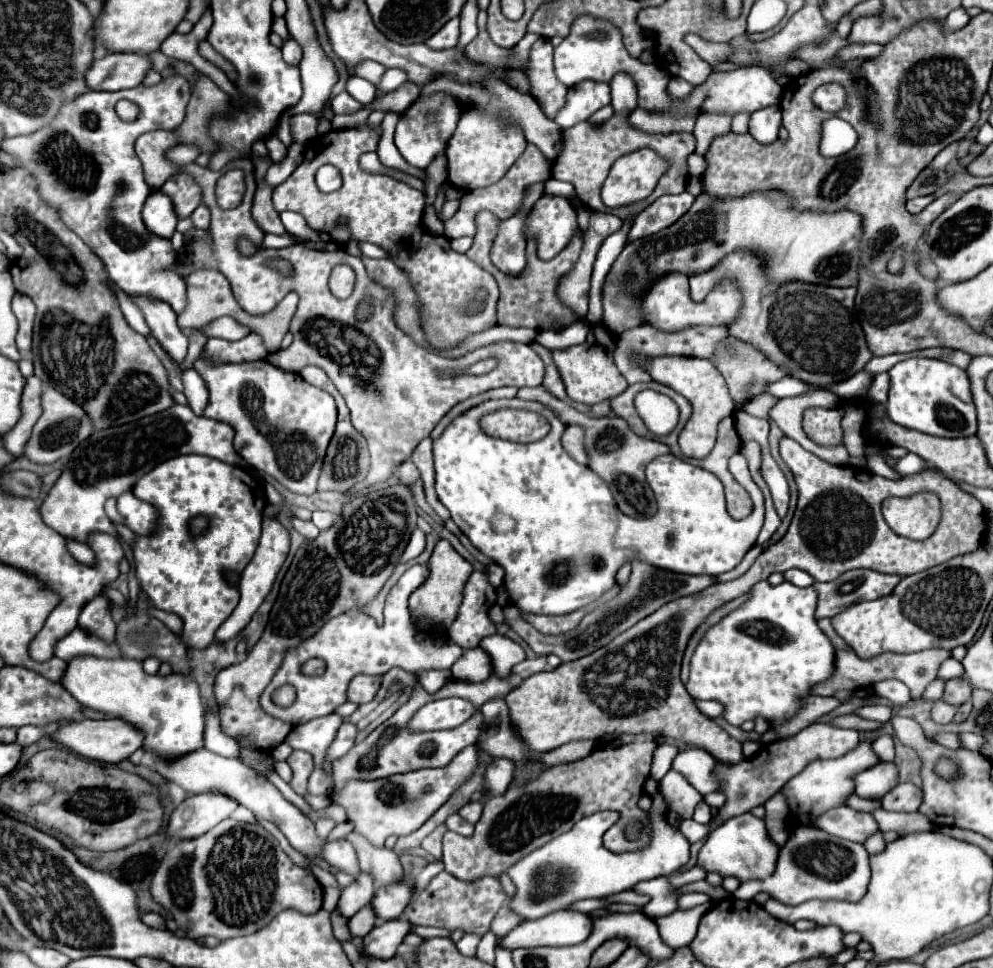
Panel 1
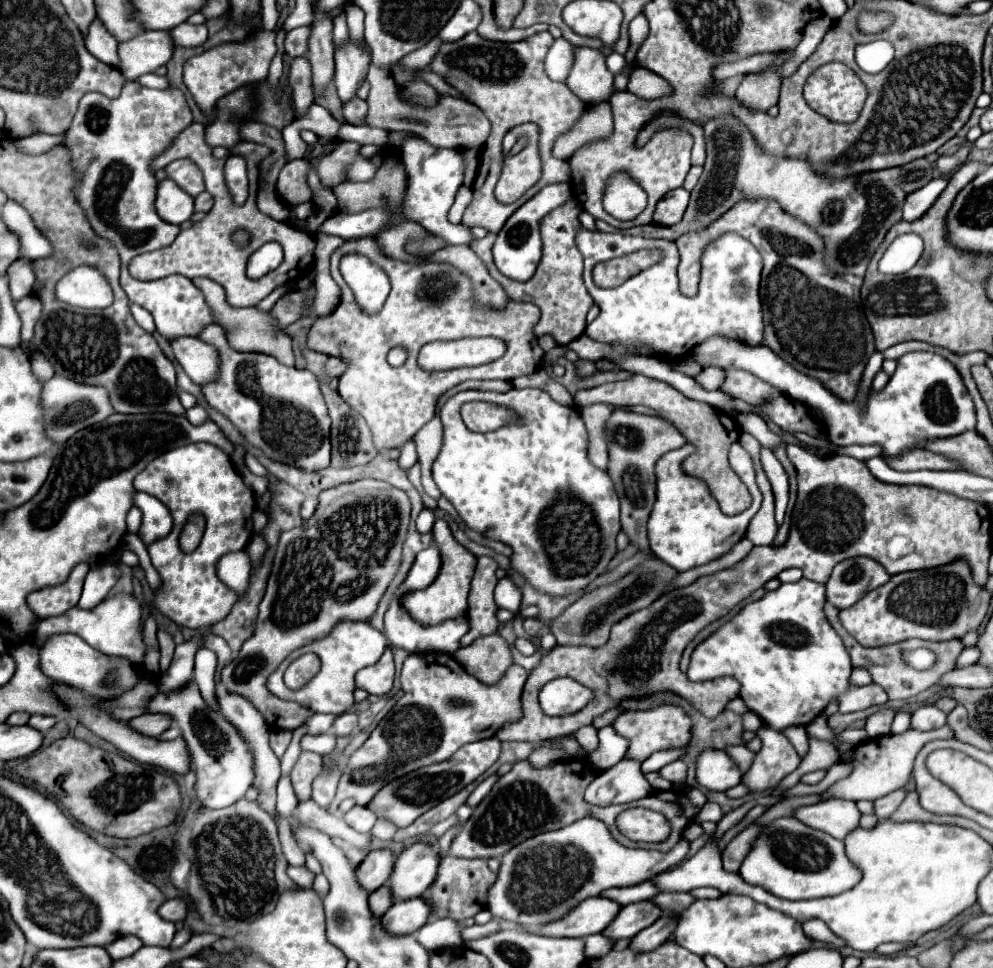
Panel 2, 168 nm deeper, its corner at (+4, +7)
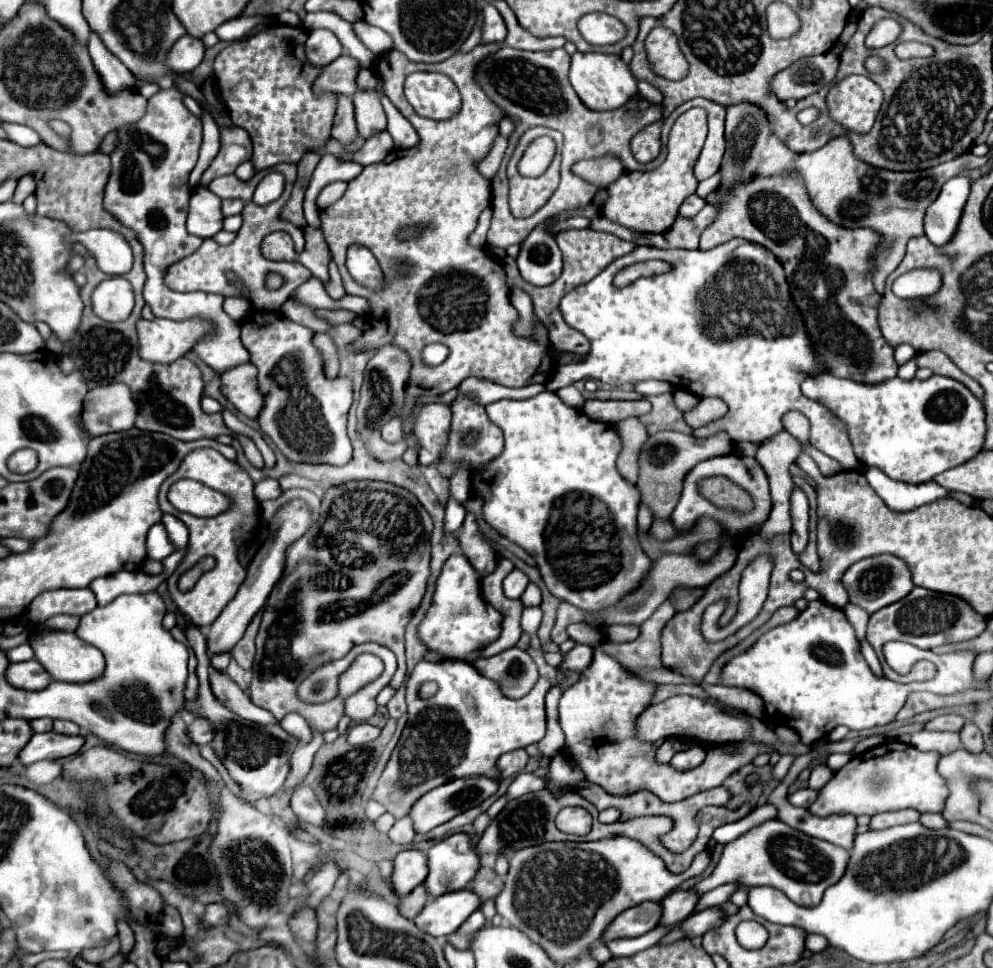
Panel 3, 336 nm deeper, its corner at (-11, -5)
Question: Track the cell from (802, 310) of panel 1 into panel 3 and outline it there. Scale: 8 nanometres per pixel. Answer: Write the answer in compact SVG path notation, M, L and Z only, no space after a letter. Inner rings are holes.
M783 174L775 178L755 178L753 182L733 188L729 194L713 192L705 200L711 204L721 202L721 210L719 210L719 218L715 218L715 224L703 230L699 250L711 250L733 238L745 238L773 252L773 256L785 268L791 300L803 316L809 340L813 344L815 358L819 364L823 364L823 372L837 378L861 382L861 384L881 384L897 376L893 348L883 340L879 324L877 324L877 306L881 296L875 292L871 274L869 274L871 272L869 258L879 242L879 236L875 232L871 232L869 228L847 230L847 228L839 228L837 224L831 224L811 204L807 190L797 174Z

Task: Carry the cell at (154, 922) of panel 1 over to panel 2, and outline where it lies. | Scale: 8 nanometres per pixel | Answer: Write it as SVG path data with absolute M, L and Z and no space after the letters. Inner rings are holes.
M182 898L168 900L160 906L160 916L170 922L184 922L188 916L188 902Z

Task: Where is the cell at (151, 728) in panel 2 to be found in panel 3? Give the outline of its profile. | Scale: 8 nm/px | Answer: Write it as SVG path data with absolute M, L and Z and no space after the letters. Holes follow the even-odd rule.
M193 720L189 726L187 726L187 734L189 738L195 742L195 744L207 744L211 742L211 726L205 722L205 720Z

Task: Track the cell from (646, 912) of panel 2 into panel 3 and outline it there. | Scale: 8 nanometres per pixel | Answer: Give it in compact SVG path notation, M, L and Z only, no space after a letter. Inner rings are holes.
M675 890L669 896L665 896L661 900L659 926L671 928L671 926L681 924L681 920L691 916L697 900L699 900L699 896L695 896L695 892L691 892L691 890Z

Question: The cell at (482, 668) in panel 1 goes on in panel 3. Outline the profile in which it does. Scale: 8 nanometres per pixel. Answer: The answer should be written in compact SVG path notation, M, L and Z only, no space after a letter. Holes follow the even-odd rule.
M517 646L491 658L479 658L473 666L489 680L495 680L507 698L523 698L539 678L531 656Z

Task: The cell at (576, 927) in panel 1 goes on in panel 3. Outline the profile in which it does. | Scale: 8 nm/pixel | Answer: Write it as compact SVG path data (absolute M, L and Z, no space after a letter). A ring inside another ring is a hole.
M643 902L625 912L621 912L601 934L601 942L635 938L653 930L659 922L661 906L657 902Z

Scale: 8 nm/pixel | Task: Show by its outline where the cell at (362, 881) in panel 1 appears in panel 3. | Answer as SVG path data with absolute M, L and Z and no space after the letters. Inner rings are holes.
M403 850L393 860L391 886L399 896L409 894L427 878L427 856L419 850Z

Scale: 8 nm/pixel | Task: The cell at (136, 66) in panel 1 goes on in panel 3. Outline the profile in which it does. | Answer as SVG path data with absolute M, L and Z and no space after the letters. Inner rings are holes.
M181 36L165 56L165 64L173 74L189 74L203 60L203 44L199 38Z

